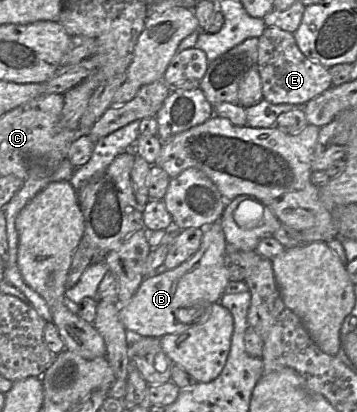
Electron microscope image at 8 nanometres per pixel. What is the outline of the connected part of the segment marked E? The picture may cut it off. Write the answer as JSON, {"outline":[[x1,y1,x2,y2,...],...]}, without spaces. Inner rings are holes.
{"outline":[[266,27,258,38,257,69,263,99,276,105,304,106,332,87,329,68,307,58,298,48,293,34,278,27]]}

